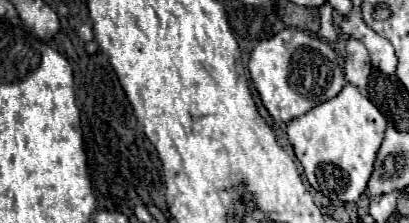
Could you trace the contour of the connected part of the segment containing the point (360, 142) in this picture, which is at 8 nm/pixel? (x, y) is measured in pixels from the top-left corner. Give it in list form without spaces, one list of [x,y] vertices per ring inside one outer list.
[[[345,84],[335,98],[291,120],[287,124],[287,136],[315,190],[333,202],[357,202],[367,190],[373,174],[373,162],[383,142],[385,126],[385,116],[369,102],[369,98],[365,98],[357,86]]]

